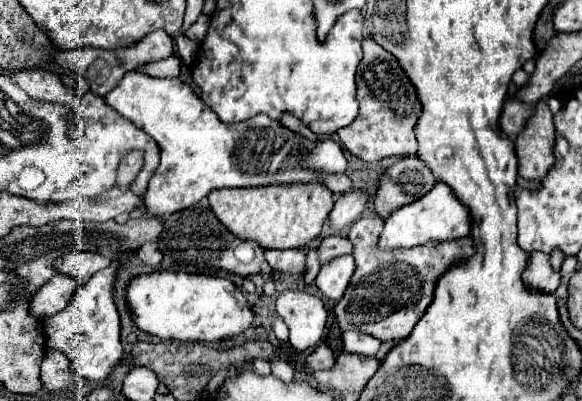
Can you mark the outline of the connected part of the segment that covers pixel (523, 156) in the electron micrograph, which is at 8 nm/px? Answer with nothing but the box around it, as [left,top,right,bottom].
[516,101,556,181]

